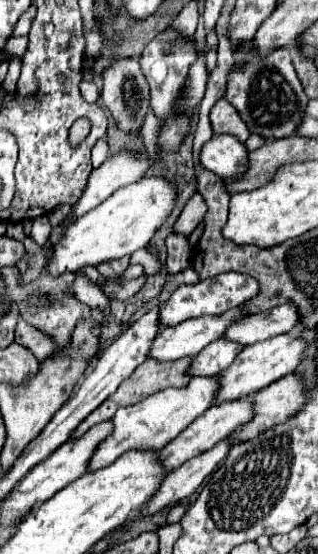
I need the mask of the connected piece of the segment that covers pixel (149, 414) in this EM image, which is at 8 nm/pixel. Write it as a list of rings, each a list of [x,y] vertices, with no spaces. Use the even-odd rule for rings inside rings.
[[[192,377],[190,383],[182,389],[168,387],[166,391],[158,391],[136,405],[118,409],[114,415],[114,431],[102,443],[98,443],[98,449],[90,457],[88,473],[98,471],[106,465],[112,465],[128,449],[140,449],[140,451],[162,449],[166,443],[170,443],[178,433],[182,433],[198,415],[202,415],[214,403],[216,389],[218,389],[218,379]]]

